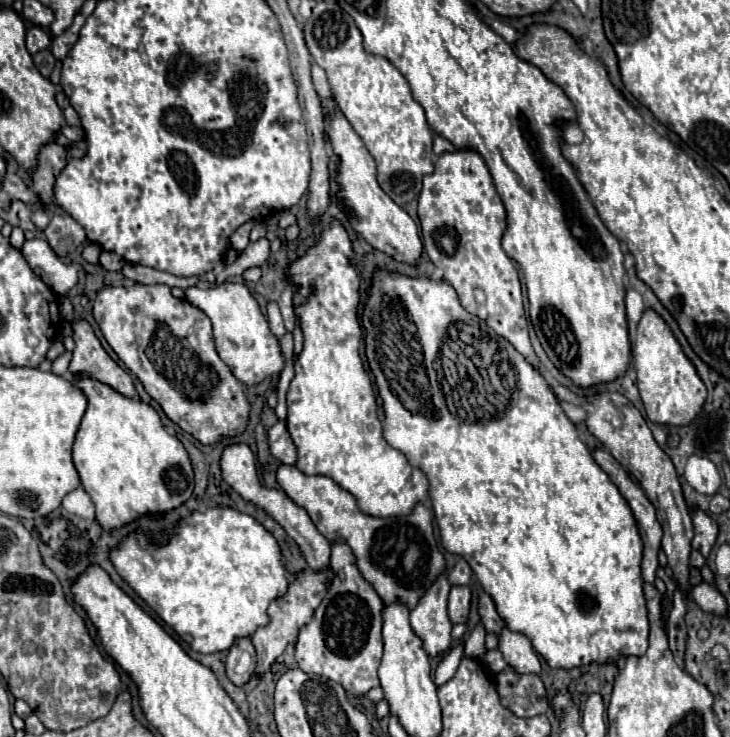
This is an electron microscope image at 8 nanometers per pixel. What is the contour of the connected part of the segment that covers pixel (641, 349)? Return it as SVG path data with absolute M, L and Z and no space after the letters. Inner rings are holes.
M645 311L637 325L637 339L633 343L635 351L635 369L637 369L637 387L647 411L647 417L653 423L661 425L687 425L699 413L705 403L707 391L699 379L695 367L685 357L681 345L673 337L667 323L655 313Z

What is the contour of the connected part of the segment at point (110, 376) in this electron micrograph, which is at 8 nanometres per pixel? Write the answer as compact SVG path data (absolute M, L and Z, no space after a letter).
M73 321L73 339L75 339L75 351L73 359L69 363L71 375L83 375L93 381L105 383L117 393L135 399L137 391L133 385L133 379L125 369L121 369L103 349L99 339L95 337L91 325L87 321Z

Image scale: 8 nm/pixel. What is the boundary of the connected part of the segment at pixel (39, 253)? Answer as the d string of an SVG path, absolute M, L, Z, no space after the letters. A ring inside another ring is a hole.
M45 239L25 241L21 253L25 255L33 273L39 275L59 297L65 297L67 291L77 285L77 267L59 261Z

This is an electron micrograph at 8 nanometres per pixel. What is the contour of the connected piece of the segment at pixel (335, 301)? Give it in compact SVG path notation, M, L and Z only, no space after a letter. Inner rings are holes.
M331 219L317 243L309 247L287 267L287 281L297 285L293 295L295 313L301 323L305 337L303 353L295 363L295 377L287 391L287 429L297 447L297 469L305 475L329 475L343 489L347 489L363 513L373 517L407 515L413 511L417 501L427 501L429 481L427 477L409 465L405 455L393 449L383 437L383 425L377 417L377 399L373 383L361 359L363 327L359 323L359 281L361 273L353 265L353 243L347 235L345 225L339 219Z

